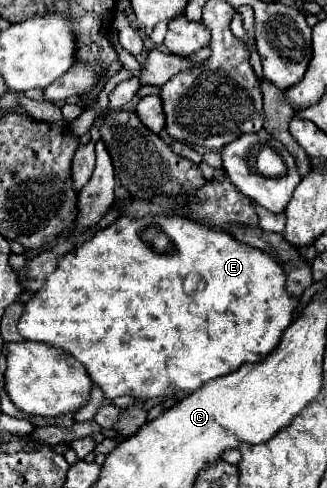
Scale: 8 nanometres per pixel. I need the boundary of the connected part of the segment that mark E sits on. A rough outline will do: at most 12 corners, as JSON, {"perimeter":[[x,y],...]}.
{"perimeter":[[123,215],[17,329],[107,399],[259,363],[299,299],[267,253]]}

